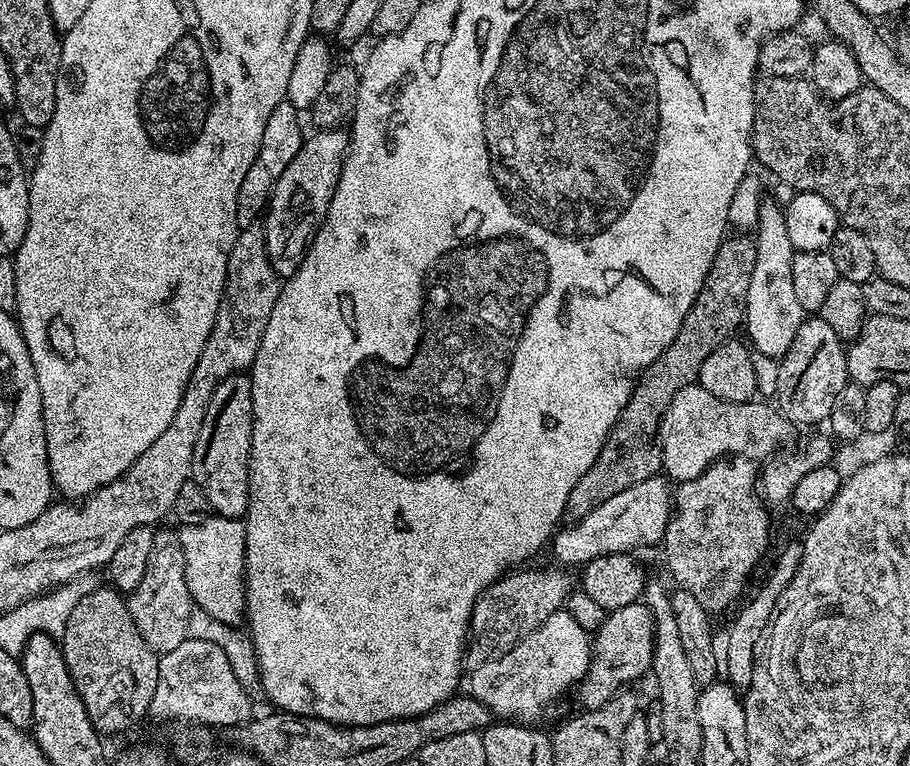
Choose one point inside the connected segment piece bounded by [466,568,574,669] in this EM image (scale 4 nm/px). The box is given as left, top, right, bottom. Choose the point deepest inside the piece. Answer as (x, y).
(513, 607)

